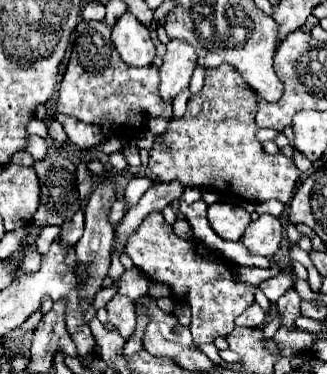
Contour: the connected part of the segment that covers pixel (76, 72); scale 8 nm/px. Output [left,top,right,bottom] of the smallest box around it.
[56,20,172,126]

